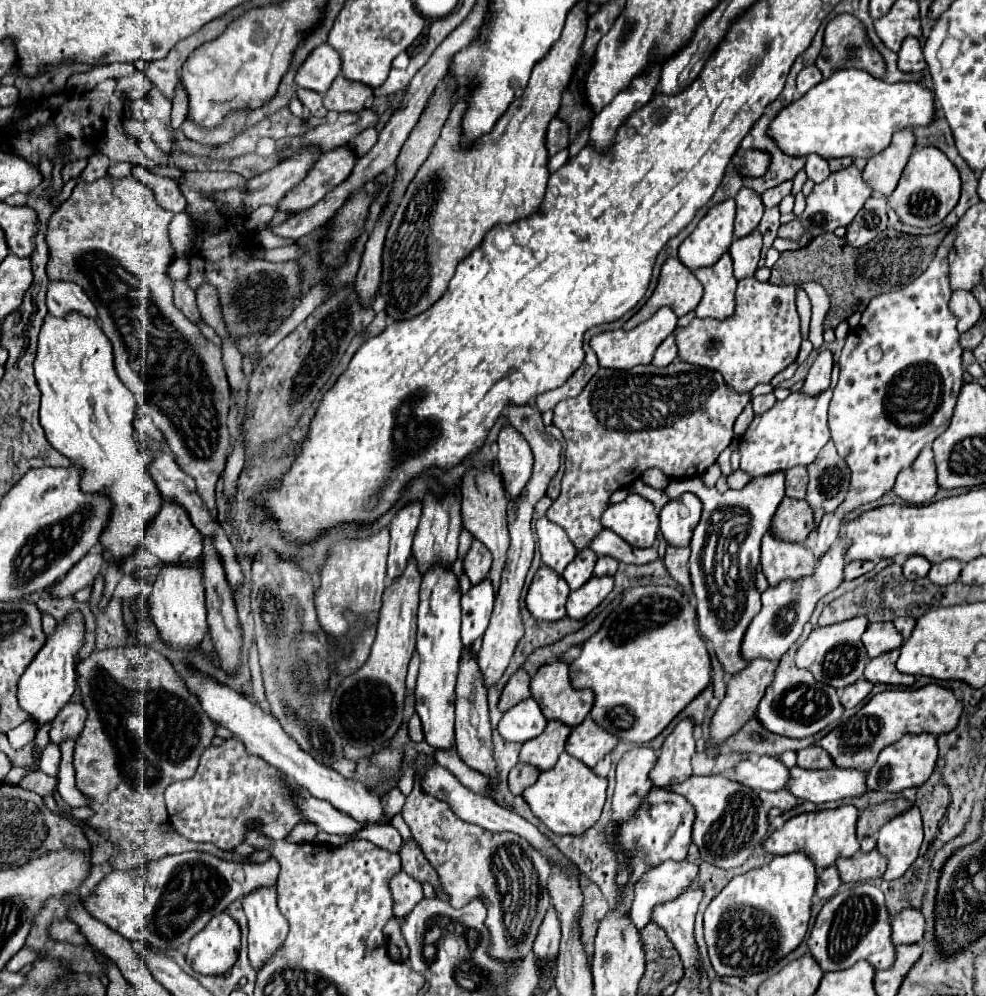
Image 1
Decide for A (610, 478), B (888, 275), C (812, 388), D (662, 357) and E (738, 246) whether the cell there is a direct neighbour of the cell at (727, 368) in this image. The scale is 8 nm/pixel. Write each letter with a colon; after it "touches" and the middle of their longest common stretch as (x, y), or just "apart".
A: touches (716, 371)
B: touches (783, 285)
C: apart
D: touches (676, 344)
E: touches (745, 277)

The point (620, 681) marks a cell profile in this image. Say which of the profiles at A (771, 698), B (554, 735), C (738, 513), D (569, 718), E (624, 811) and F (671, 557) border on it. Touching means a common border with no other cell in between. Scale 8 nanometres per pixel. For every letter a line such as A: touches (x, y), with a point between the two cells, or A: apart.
A: apart
B: apart
C: touches (704, 639)
D: touches (580, 689)
E: touches (640, 744)
F: touches (683, 594)

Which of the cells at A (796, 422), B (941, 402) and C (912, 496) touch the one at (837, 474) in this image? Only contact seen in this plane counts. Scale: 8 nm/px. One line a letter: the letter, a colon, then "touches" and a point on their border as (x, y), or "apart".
A: touches (818, 453)
B: touches (849, 476)
C: apart

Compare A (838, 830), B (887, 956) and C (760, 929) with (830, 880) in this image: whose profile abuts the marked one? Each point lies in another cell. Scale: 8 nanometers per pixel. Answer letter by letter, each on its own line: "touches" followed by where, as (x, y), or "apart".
A: touches (825, 867)
B: touches (836, 892)
C: touches (815, 883)

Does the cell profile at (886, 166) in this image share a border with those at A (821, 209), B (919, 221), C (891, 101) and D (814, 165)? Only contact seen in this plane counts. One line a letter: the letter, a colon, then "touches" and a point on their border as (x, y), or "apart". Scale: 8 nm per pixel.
A: touches (866, 183)
B: touches (902, 172)
C: touches (889, 141)
D: apart

